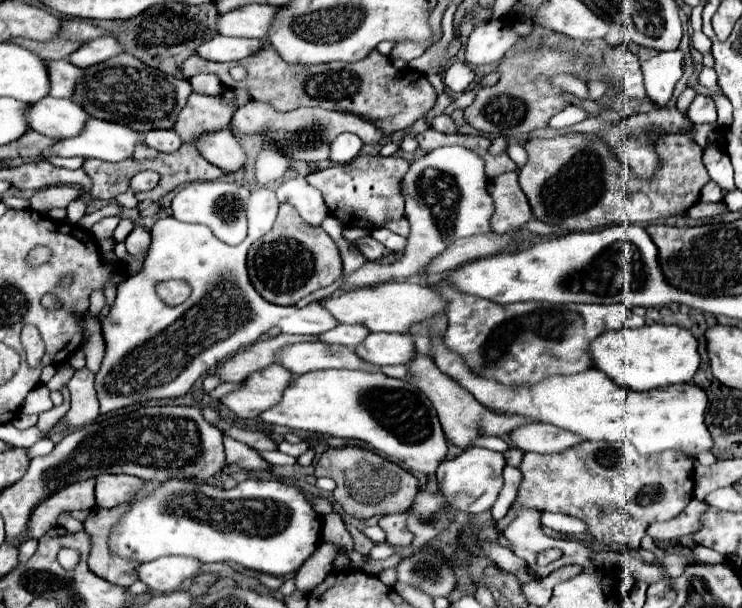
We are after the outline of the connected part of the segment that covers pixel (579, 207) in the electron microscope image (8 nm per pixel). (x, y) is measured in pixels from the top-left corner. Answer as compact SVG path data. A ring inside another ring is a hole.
M563 134L551 140L529 140L525 144L529 160L519 172L519 184L529 198L533 216L549 226L561 226L563 230L595 230L603 228L603 224L635 224L635 222L651 222L659 218L669 218L685 208L691 208L699 200L699 190L707 182L707 172L703 166L703 148L695 144L685 134L665 134L657 142L659 158L663 158L663 166L657 170L651 182L633 180L627 166L619 166L619 158L611 154L607 144L597 134Z

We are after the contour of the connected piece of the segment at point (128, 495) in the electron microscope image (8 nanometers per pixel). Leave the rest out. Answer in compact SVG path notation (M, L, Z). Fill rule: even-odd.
M103 474L95 478L95 500L99 508L115 508L127 504L141 492L145 480L127 474Z

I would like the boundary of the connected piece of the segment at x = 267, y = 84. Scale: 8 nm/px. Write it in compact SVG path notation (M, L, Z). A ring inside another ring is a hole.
M265 46L259 50L259 54L253 54L251 58L235 62L247 70L247 76L237 82L229 76L227 64L203 60L201 56L191 56L183 64L183 76L189 80L195 74L201 72L213 72L221 78L221 82L229 88L247 88L251 92L253 100L261 100L271 104L279 112L295 110L301 106L321 106L327 110L339 110L339 112L351 112L357 116L371 118L371 122L381 128L383 132L391 134L397 130L405 130L415 120L423 118L431 104L435 104L437 94L435 88L429 84L425 74L403 68L397 70L389 56L379 54L373 50L365 60L359 62L329 62L329 64L317 64L317 66L291 66L279 58L273 46Z

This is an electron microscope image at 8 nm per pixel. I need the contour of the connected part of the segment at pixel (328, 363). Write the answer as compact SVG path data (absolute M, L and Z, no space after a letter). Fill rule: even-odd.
M325 342L285 346L277 354L277 362L297 376L315 372L315 370L327 370L327 368L377 370L373 364L363 362L351 348L339 346L339 344L325 344Z

